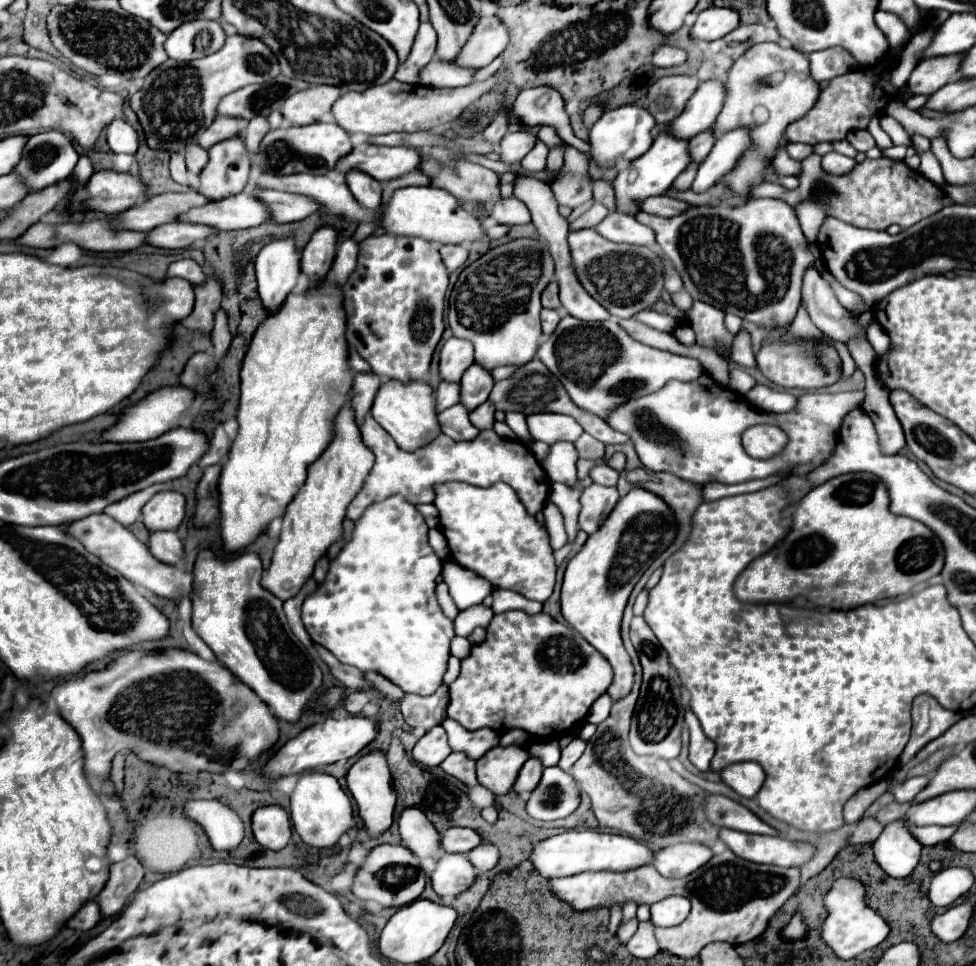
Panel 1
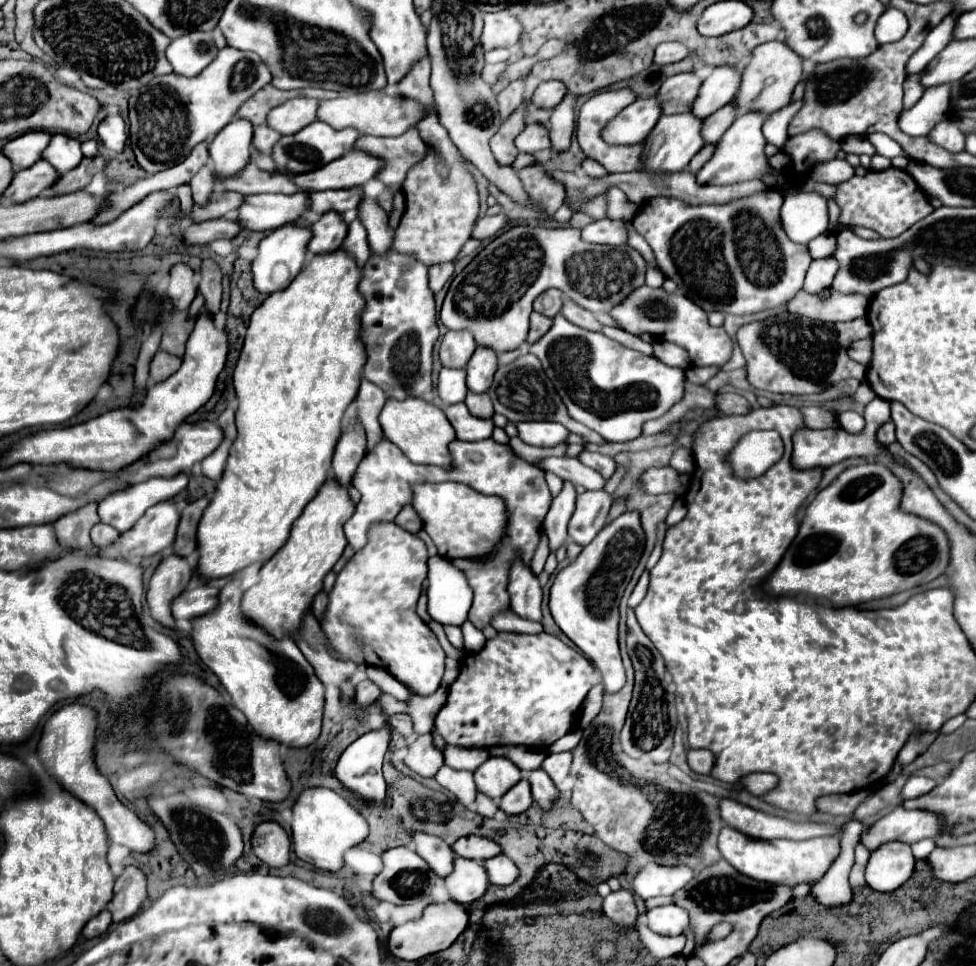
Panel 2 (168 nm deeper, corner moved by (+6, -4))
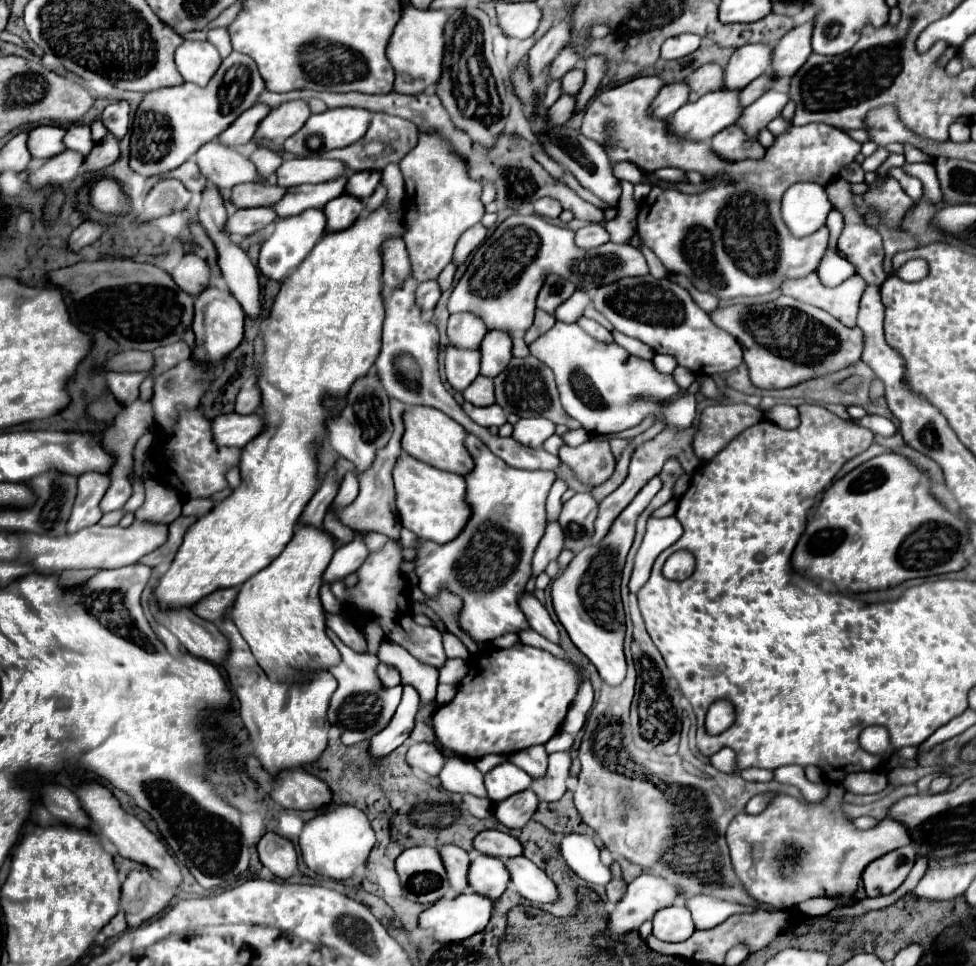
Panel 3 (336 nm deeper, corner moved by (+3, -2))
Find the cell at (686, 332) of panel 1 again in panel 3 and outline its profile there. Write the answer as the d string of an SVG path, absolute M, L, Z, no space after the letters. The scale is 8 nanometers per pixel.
M656 354L652 362L654 362L656 370L658 370L658 372L662 372L662 374L672 374L672 372L674 372L674 368L676 368L674 358L670 358L670 356L666 356L666 354Z

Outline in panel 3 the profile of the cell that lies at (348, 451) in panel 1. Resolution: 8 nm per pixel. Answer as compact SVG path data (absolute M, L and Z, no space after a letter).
M296 530L282 554L240 588L230 620L274 682L308 682L312 672L330 670L342 660L338 648L326 636L326 618L318 596L322 570L330 562L330 554L334 554L332 534Z

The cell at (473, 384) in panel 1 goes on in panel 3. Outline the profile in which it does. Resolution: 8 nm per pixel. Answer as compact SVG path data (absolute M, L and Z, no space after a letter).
M488 330L482 344L482 376L498 376L512 358L512 336L502 330Z

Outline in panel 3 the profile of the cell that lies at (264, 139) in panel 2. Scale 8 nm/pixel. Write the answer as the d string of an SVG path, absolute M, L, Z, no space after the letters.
M254 150L254 158L250 158L254 164L256 164L256 170L258 170L258 176L268 180L276 168L282 164L280 158L274 158L274 154L270 154L270 150Z

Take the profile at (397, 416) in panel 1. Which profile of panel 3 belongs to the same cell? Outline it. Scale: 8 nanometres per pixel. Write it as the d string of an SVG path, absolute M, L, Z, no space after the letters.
M412 406L406 412L404 428L406 430L404 430L404 436L402 436L402 450L408 452L410 456L414 456L416 460L426 462L426 464L440 468L440 470L460 474L460 476L468 476L474 470L472 456L464 448L466 430L460 424L456 424L450 416L446 416L446 414L442 414L440 410L434 410L434 408Z

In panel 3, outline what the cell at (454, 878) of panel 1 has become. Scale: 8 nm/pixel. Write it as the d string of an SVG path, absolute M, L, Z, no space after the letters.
M480 854L470 864L468 874L470 888L478 894L486 894L488 898L500 898L510 882L510 872L506 870L506 864L502 858Z

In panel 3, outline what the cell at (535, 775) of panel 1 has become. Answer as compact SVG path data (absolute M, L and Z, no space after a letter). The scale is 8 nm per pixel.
M524 790L522 794L514 794L512 798L506 798L504 802L496 804L496 818L506 828L522 828L526 822L534 816L538 808L538 798L532 790Z

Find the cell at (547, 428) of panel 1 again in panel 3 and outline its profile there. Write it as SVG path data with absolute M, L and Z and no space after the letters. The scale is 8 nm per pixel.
M522 418L514 424L512 438L524 446L540 448L548 436L554 434L554 424L546 418Z

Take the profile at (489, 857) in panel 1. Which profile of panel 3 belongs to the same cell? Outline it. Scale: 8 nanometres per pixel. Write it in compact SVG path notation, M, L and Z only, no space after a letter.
M524 856L510 858L506 862L506 868L510 870L512 876L510 886L514 886L526 900L540 902L540 904L550 904L558 900L556 884L532 860Z

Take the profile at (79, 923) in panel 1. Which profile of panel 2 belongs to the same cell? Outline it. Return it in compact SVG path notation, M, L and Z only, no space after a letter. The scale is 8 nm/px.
M103 910L103 912L99 912L97 916L93 916L93 918L83 926L81 936L85 936L85 938L101 936L101 934L105 934L105 932L109 930L109 926L111 926L111 914L109 914L107 910Z

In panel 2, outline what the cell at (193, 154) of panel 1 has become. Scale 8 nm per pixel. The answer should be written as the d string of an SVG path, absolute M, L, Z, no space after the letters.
M205 164L195 176L193 180L189 182L191 184L191 190L193 190L193 200L197 204L205 204L207 202L207 196L213 192L213 186L215 186L215 176L211 172L211 166Z

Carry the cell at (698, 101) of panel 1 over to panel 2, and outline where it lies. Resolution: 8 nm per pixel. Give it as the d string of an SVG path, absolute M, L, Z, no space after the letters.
M731 66L713 68L711 76L703 80L699 96L691 106L691 112L703 120L711 116L715 110L729 104L739 88L739 76L741 68L731 68Z

